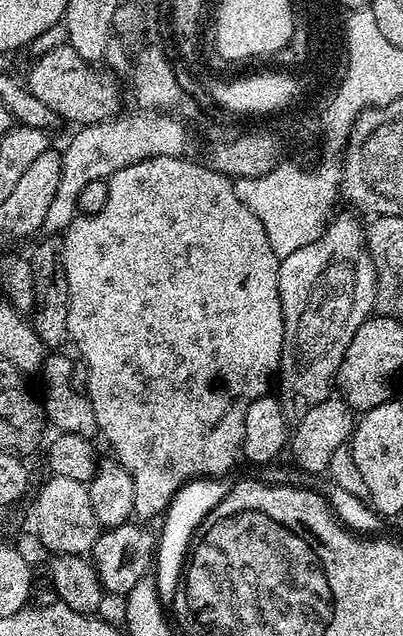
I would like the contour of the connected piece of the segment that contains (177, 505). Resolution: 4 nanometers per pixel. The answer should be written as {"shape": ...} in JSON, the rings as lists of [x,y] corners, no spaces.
{"shape":[[[205,477],[185,483],[184,488],[173,497],[168,510],[162,516],[164,528],[158,531],[158,546],[154,552],[154,580],[157,593],[164,605],[171,604],[177,598],[182,582],[184,565],[192,545],[192,534],[202,525],[202,521],[224,499],[226,487],[219,478]]]}

